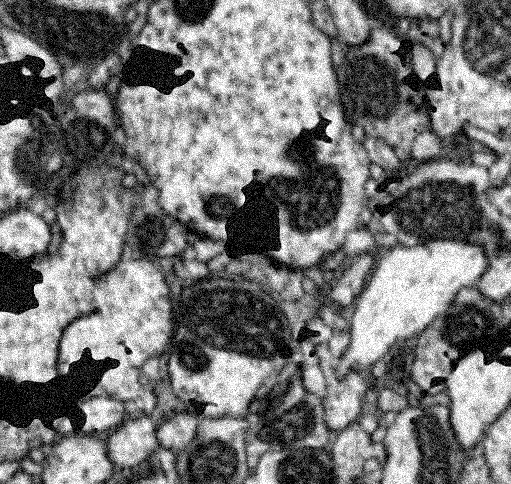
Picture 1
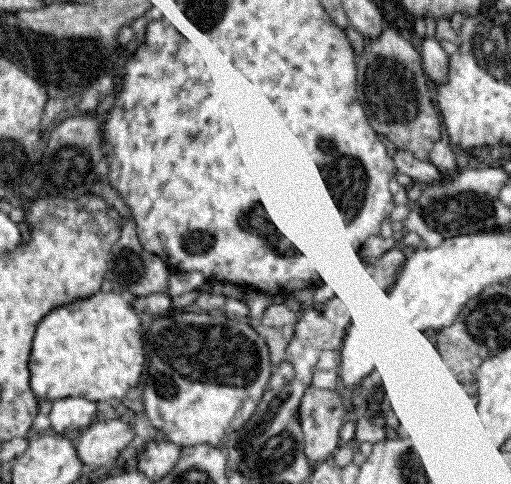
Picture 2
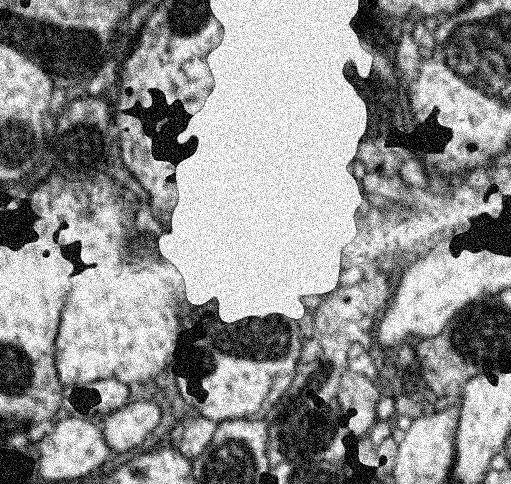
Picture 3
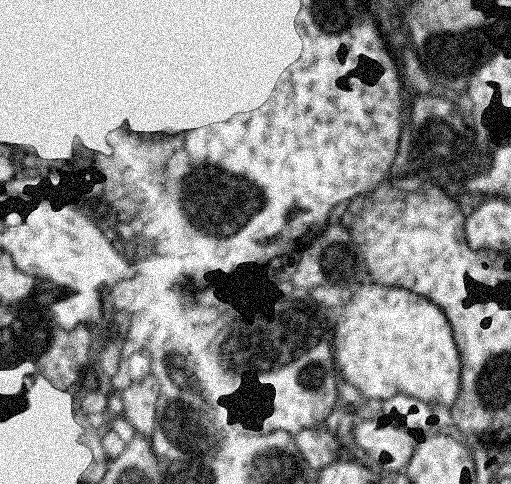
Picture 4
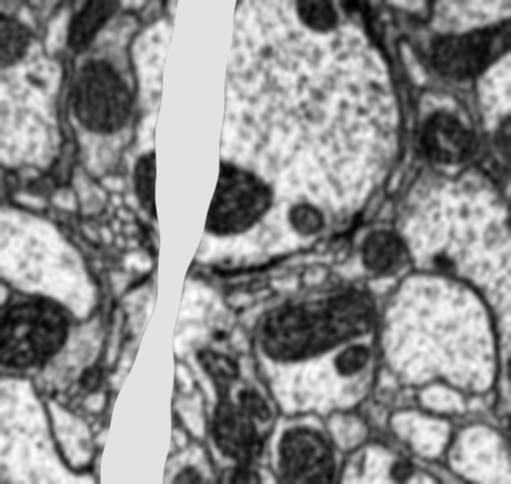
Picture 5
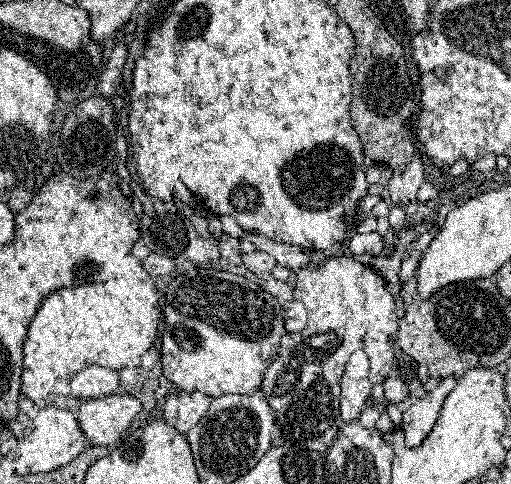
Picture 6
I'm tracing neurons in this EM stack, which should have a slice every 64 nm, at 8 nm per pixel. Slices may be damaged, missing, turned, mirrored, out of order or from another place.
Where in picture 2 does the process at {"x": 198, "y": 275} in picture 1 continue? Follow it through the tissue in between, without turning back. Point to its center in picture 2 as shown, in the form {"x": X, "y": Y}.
{"x": 156, "y": 304}

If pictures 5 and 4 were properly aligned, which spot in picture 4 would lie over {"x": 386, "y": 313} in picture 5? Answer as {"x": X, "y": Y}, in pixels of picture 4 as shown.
{"x": 345, "y": 324}

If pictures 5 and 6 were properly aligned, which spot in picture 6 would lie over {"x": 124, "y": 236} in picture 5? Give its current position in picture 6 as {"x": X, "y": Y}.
{"x": 378, "y": 224}

